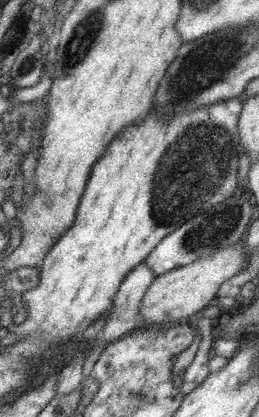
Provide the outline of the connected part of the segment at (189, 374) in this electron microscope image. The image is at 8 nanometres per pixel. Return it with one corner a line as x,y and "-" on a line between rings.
196,317
193,321
193,326
198,326
200,331
200,341
191,363
185,368
182,384
179,390
185,396
190,393
201,381
209,375
208,369
208,349
213,346
213,339
210,334
210,329
215,321
209,318

